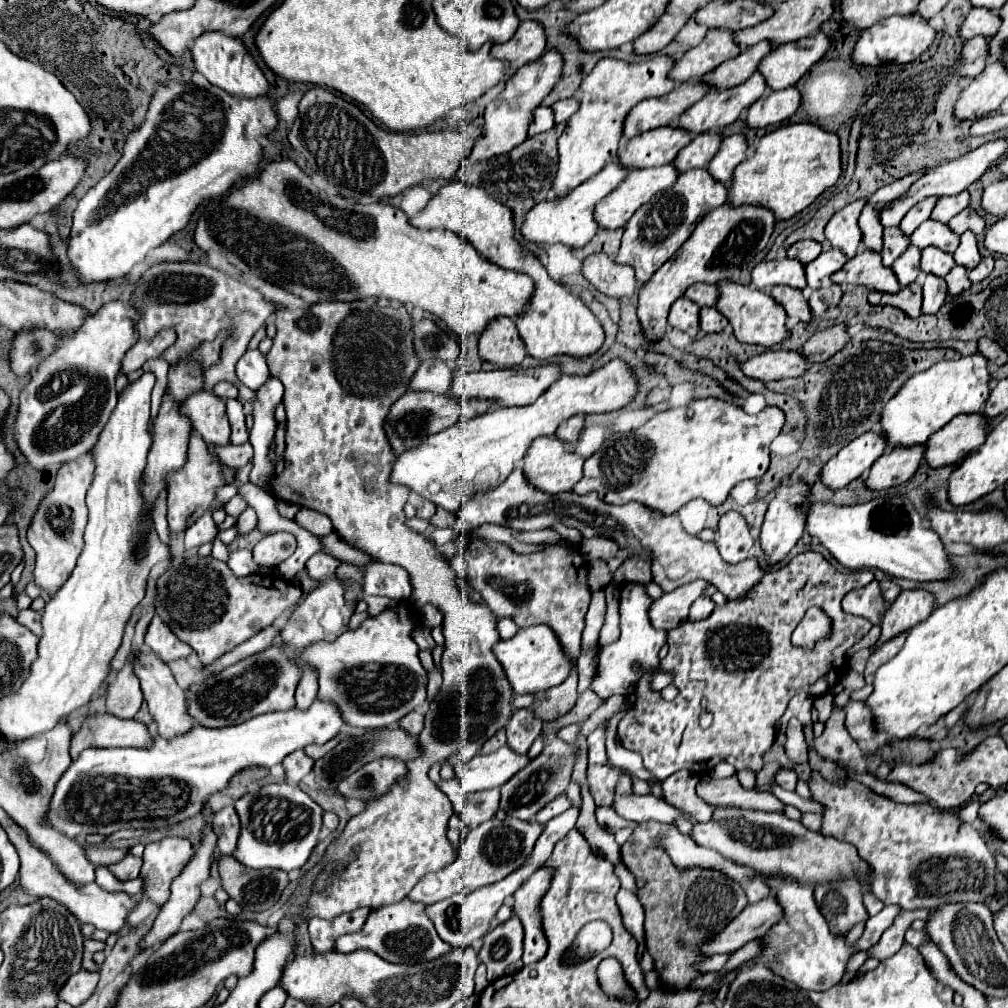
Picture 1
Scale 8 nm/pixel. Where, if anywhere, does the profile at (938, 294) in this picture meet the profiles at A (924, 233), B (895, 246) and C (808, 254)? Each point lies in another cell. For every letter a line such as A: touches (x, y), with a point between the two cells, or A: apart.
A: apart
B: apart
C: apart

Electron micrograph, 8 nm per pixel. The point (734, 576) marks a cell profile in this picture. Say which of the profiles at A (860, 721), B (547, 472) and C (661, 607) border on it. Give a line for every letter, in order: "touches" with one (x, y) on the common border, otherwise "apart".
A: apart
B: touches (538, 487)
C: touches (690, 581)

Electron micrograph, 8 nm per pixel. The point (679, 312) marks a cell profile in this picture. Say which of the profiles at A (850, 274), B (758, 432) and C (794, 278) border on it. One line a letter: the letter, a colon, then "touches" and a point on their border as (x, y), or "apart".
A: apart
B: apart
C: apart

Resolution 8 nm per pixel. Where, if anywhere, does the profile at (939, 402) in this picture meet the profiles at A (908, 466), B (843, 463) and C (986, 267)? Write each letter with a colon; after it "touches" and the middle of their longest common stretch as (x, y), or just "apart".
A: touches (906, 446)
B: touches (884, 436)
C: apart

